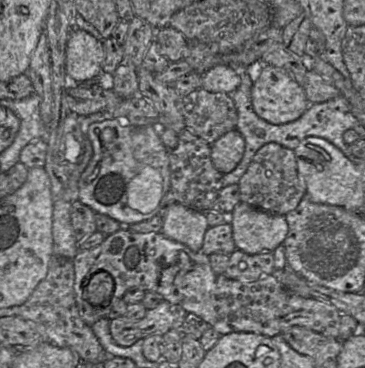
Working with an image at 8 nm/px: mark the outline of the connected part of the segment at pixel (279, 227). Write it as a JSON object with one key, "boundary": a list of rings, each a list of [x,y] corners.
{"boundary":[[[239,202],[228,215],[236,249],[248,254],[273,252],[283,244],[288,224],[284,215],[272,214]]]}

